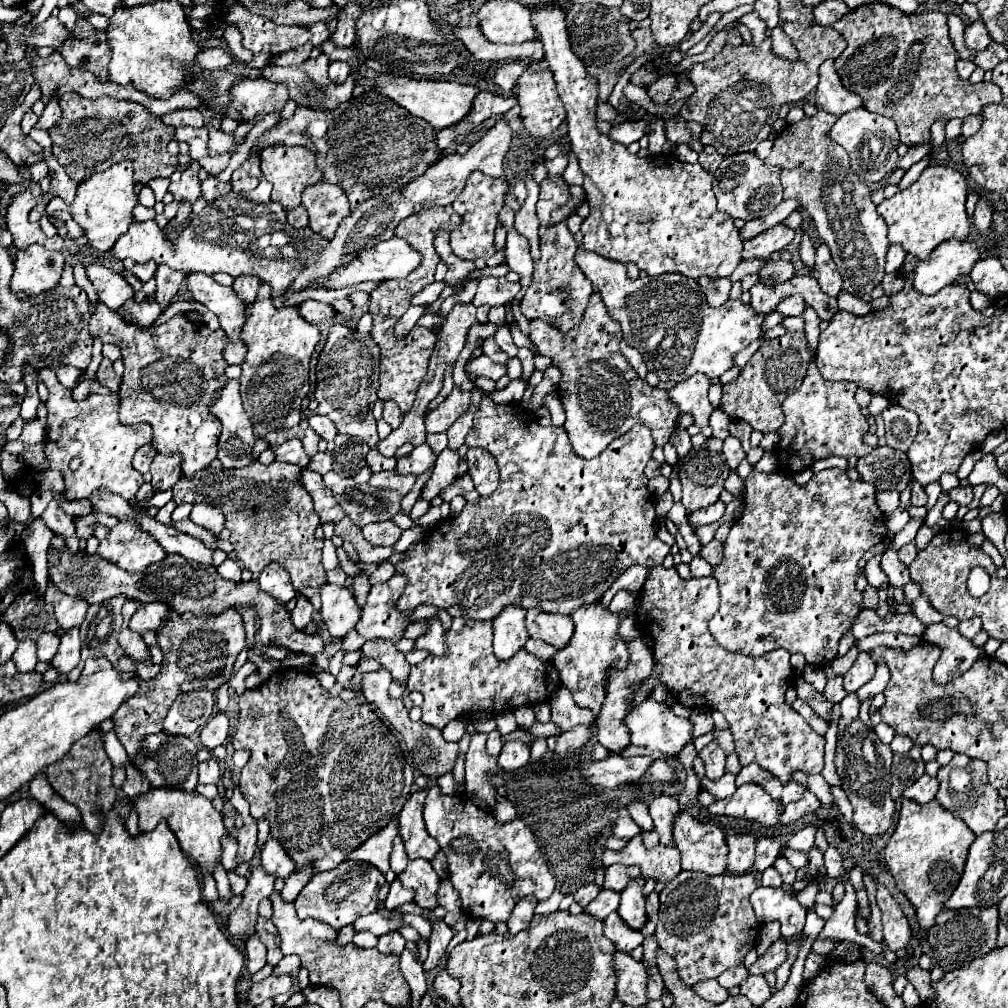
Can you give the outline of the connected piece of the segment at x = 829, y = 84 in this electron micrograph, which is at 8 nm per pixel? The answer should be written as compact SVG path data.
M826 59L824 65L820 65L818 73L820 73L820 83L814 93L814 103L818 109L838 117L846 111L862 107L860 97L856 97L856 93L850 93L840 85L840 77L832 67L832 59Z

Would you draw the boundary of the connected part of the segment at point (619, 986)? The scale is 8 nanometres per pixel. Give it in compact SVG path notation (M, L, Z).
M614 951L614 975L616 997L628 1005L644 1005L646 999L646 969L640 961L632 959L624 951Z

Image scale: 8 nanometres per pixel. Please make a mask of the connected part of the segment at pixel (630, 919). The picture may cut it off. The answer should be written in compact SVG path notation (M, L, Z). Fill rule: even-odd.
M636 877L622 891L622 901L620 901L620 907L618 907L618 915L632 929L640 929L640 925L644 925L644 893L642 893L644 881L646 881L644 877Z

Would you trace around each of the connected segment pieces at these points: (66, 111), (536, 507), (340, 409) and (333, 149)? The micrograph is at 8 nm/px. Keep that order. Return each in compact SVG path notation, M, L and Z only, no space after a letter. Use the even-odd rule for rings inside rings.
M64 93L60 97L60 107L60 125L50 133L52 149L76 183L124 159L134 159L134 181L140 185L156 177L170 177L178 169L178 157L166 151L174 127L166 125L158 115L148 113L140 103L116 101L112 97L84 99L76 93Z
M484 397L466 445L482 447L496 457L500 485L488 499L480 499L478 505L466 503L460 515L436 523L422 541L410 545L402 559L394 563L396 573L404 573L408 579L404 593L396 601L398 611L434 605L452 613L458 609L460 617L488 621L500 609L516 605L570 615L572 609L588 605L588 601L600 601L614 577L626 567L662 565L670 553L670 545L662 543L654 529L654 501L646 489L648 477L644 475L654 441L644 425L634 425L628 433L614 439L602 455L586 461L572 451L564 427L542 427L536 423L534 413L514 405L496 405Z
M336 323L330 327L324 349L318 357L316 389L318 413L330 417L336 423L338 433L364 439L370 447L376 447L376 419L372 417L372 407L378 393L378 373L380 373L380 347L372 341L368 333L360 333L348 325Z
M374 89L356 93L354 99L340 103L336 109L298 107L290 121L282 119L280 125L274 125L256 139L254 149L260 151L278 141L308 147L316 155L316 165L324 173L324 181L340 185L346 191L350 209L356 209L368 197L388 197L388 193L424 175L442 157L432 125L420 117L412 117Z

